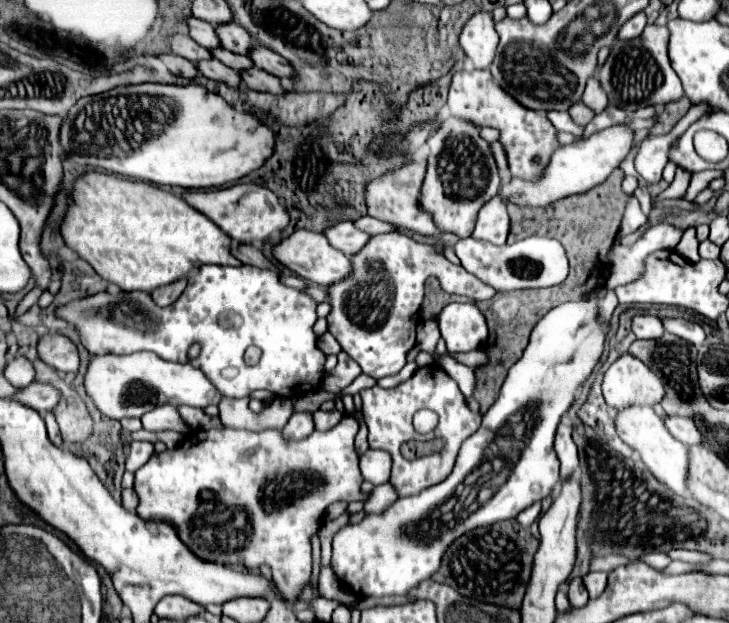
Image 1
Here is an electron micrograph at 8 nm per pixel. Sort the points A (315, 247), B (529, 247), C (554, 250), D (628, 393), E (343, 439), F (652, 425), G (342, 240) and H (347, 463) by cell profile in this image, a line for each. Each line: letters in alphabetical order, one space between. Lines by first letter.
A
B C
D
E H
F
G

